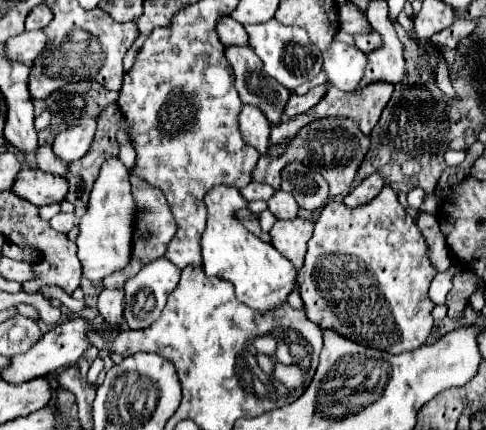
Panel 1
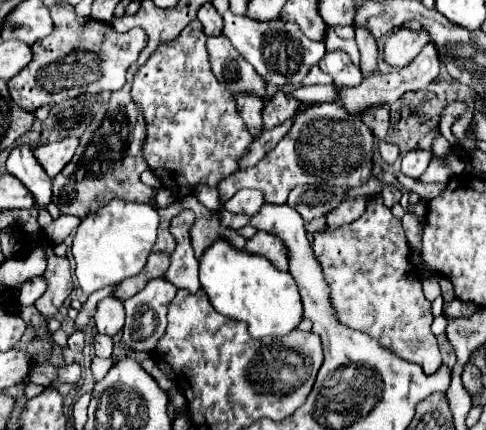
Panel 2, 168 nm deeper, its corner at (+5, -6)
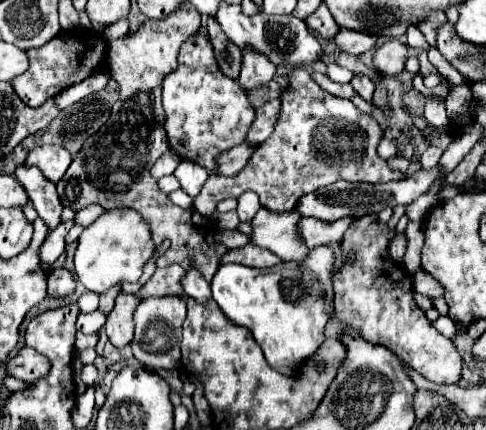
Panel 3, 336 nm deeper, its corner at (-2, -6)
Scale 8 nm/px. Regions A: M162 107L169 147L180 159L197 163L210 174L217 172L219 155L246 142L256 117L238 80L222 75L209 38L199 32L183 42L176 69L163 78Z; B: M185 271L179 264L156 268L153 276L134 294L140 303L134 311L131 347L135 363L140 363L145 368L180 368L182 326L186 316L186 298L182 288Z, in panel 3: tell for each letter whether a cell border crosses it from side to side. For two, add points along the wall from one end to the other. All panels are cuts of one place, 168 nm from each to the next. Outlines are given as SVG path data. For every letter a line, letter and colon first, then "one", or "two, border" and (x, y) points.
A: one
B: two, border (183, 296), (179, 294), (161, 294), (147, 296), (140, 300)

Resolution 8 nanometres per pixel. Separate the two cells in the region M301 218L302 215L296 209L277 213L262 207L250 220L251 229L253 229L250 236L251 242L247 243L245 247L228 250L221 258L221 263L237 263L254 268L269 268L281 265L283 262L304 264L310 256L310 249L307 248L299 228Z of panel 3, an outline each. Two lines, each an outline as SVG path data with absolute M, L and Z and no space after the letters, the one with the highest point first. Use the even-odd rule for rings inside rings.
M262 207L251 222L251 242L275 253L284 263L304 264L310 256L299 228L302 215L296 209L277 213Z
M249 242L245 247L228 250L223 258L222 264L237 263L247 267L269 268L281 265L283 261L272 253L271 250L256 246L255 243Z

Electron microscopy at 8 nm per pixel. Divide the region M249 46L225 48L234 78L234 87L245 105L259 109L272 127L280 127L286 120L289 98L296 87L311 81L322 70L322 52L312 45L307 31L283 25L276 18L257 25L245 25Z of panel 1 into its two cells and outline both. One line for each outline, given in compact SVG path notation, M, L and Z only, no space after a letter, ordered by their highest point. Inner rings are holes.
M276 18L257 25L245 25L249 35L249 47L261 59L264 71L274 80L294 92L296 87L311 81L322 70L322 52L312 45L307 31L300 27L283 25Z
M232 46L225 48L225 58L229 61L234 78L234 87L245 105L259 109L272 127L280 127L286 120L286 108L292 91L289 91L264 71L259 56L249 46Z

